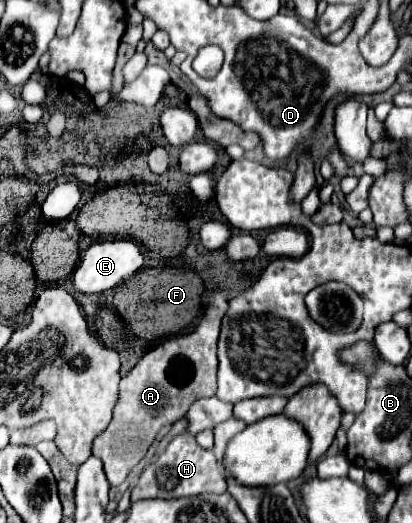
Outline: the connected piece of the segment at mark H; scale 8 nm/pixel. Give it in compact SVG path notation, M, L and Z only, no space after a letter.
M189 433L178 435L169 443L165 453L161 453L139 477L139 483L133 487L131 501L143 499L173 499L173 497L193 497L207 491L223 493L225 479L221 469L217 467L213 451L203 451L195 437Z

